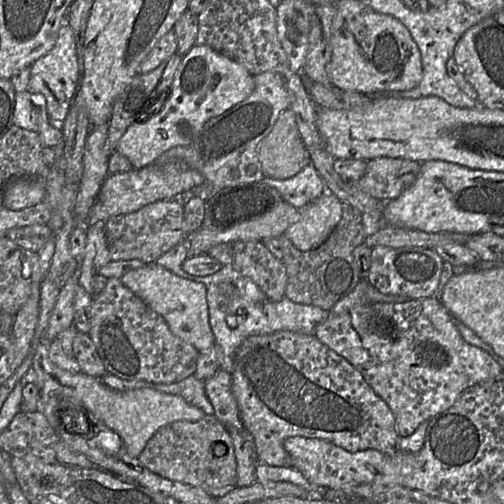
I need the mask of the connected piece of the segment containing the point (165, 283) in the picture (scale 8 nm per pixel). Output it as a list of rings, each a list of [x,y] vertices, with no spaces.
[[[145,263],[142,267],[129,270],[121,282],[167,323],[171,332],[193,345],[197,350],[215,345],[215,336],[209,323],[207,287],[205,284],[182,278],[158,263]]]

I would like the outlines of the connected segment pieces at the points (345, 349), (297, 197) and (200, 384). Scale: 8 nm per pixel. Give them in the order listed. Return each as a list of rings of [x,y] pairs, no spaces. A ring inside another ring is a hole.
[[[436,296],[330,310],[313,334],[349,361],[387,403],[401,437],[411,435],[424,421],[449,409],[466,389],[503,370],[486,351],[463,339]]]
[[[311,163],[291,178],[275,179],[265,176],[263,181],[277,189],[283,200],[299,210],[316,200],[326,190],[323,178]]]
[[[190,376],[174,383],[154,384],[154,389],[183,397],[189,404],[201,409],[207,416],[214,416],[214,409],[205,393],[205,381]]]

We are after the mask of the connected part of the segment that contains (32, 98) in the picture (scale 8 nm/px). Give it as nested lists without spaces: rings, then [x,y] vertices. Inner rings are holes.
[[[25,89],[16,93],[13,123],[15,126],[40,132],[41,126],[51,122],[46,99],[43,94],[31,93]]]

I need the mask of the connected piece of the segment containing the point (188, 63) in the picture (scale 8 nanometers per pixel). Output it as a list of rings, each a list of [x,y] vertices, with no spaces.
[[[195,45],[182,56],[160,111],[126,128],[117,150],[134,168],[151,165],[172,147],[190,144],[205,122],[248,98],[254,88],[254,76],[243,65],[209,46]]]

